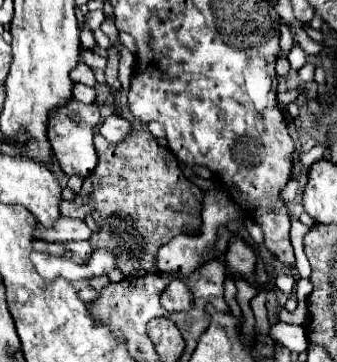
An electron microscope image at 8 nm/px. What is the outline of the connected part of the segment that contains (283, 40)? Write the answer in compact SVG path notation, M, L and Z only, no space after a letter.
M281 20L280 31L280 48L285 53L289 53L293 46L293 37L289 28L283 23L283 20Z

